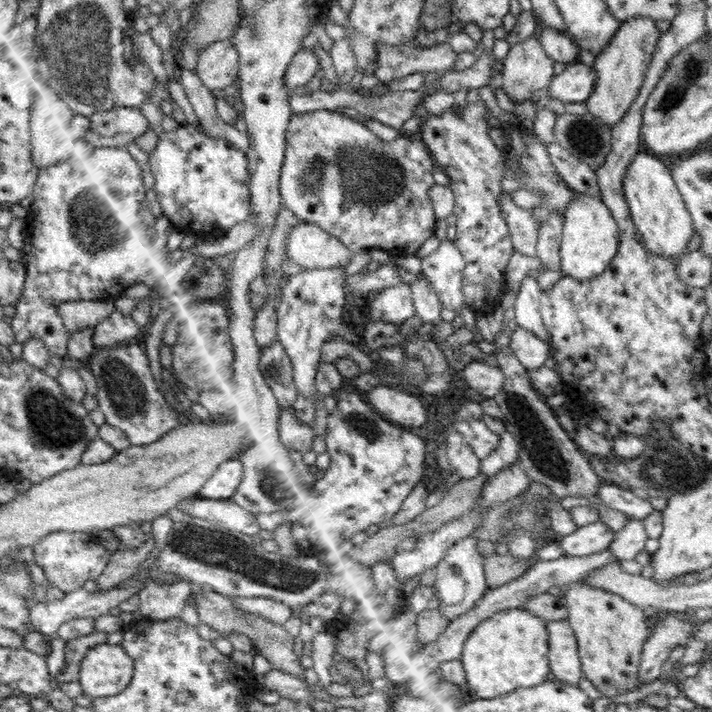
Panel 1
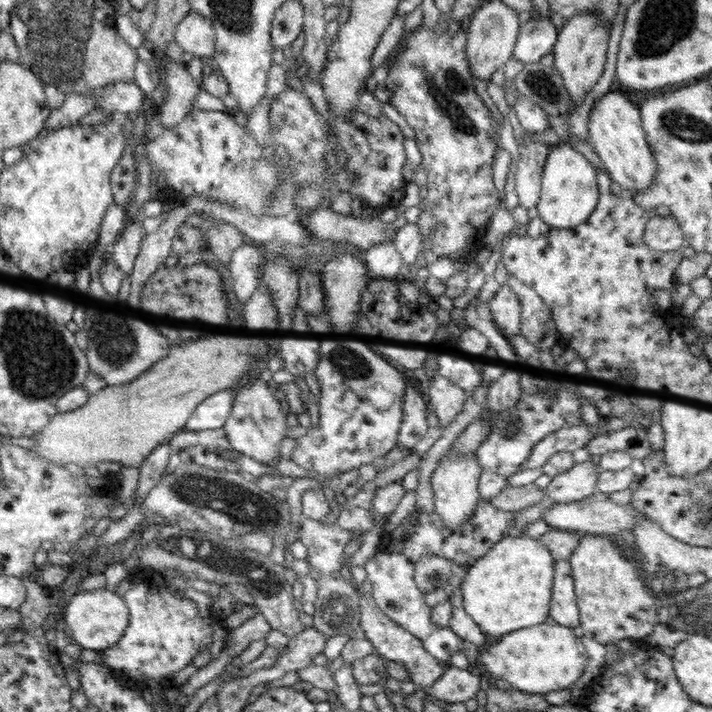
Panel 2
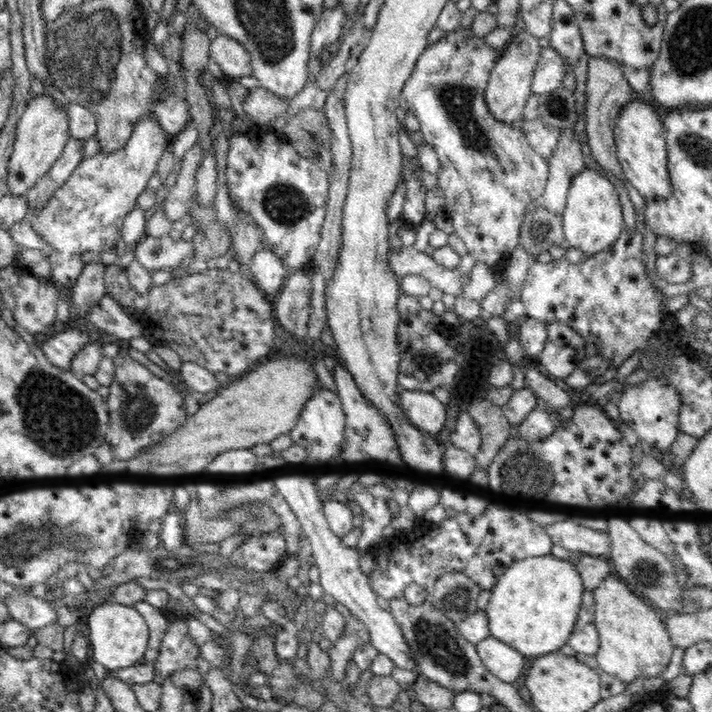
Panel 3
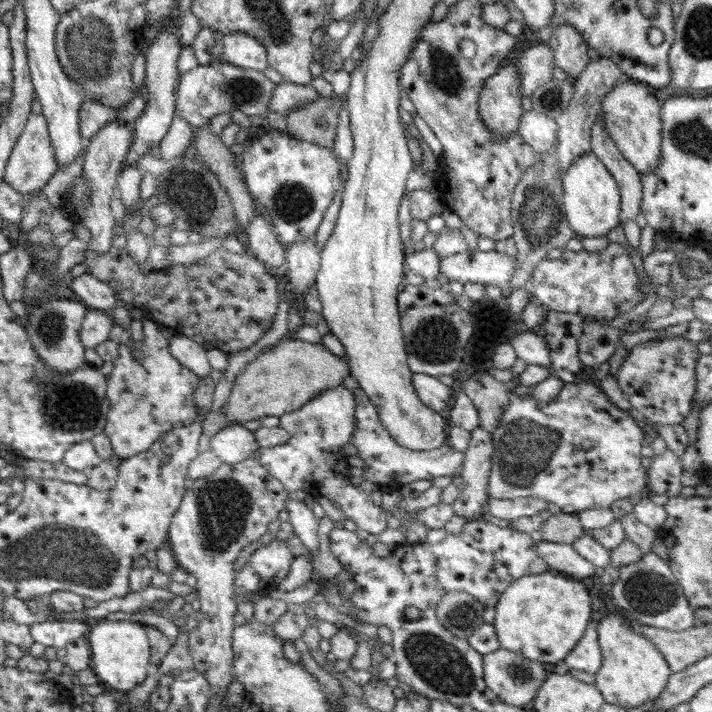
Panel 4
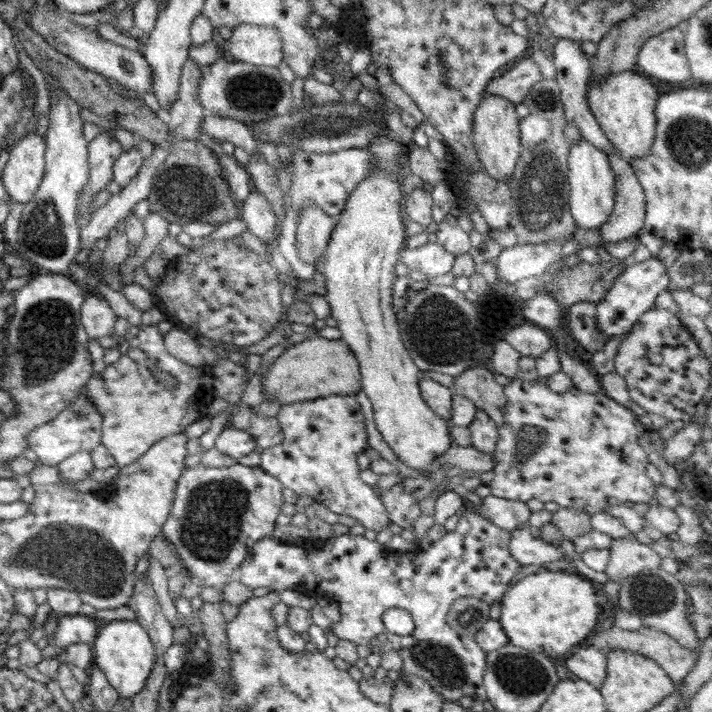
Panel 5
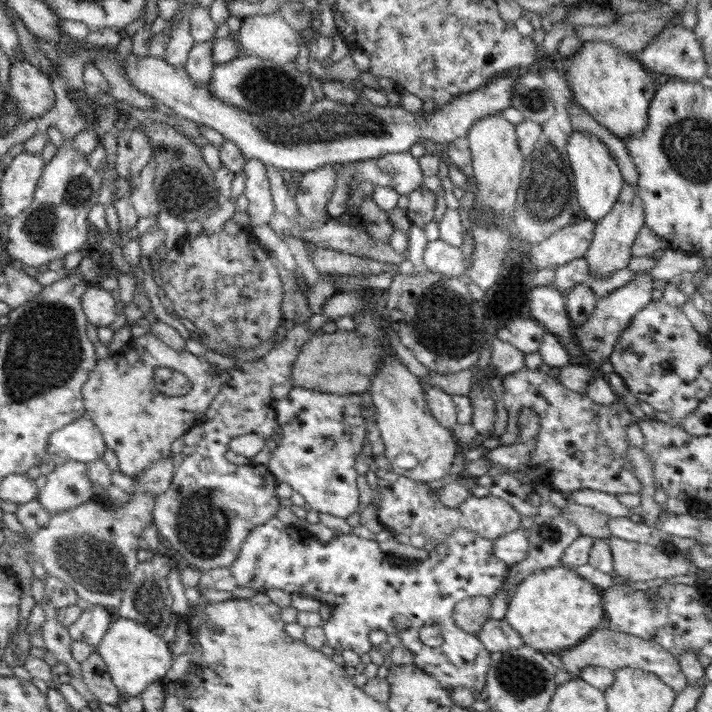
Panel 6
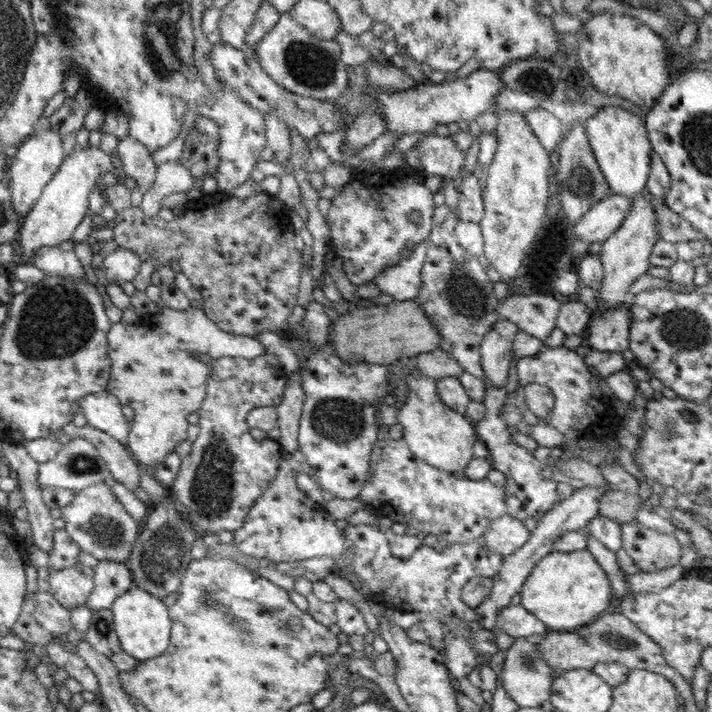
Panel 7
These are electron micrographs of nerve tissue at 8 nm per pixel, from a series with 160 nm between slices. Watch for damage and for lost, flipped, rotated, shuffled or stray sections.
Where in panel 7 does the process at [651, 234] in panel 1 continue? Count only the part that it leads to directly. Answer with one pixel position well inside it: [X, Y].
[623, 57]

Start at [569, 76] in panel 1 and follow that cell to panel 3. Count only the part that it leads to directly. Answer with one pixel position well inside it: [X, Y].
[550, 74]

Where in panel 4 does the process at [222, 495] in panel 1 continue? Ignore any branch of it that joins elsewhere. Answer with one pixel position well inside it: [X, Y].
[234, 444]

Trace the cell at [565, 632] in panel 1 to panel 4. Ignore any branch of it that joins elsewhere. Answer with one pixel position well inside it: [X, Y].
[587, 656]

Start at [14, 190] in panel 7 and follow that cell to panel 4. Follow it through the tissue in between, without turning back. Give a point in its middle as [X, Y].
[33, 162]

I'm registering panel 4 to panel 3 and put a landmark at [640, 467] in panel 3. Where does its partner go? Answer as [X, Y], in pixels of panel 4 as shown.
[641, 448]

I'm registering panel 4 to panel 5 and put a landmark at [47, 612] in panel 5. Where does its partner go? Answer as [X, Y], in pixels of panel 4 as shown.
[47, 612]

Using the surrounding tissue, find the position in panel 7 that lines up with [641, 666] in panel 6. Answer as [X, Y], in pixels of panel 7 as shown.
[645, 654]

